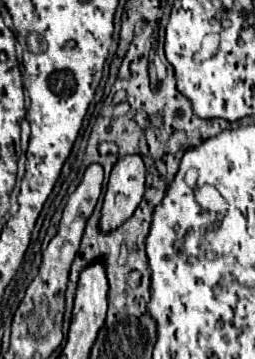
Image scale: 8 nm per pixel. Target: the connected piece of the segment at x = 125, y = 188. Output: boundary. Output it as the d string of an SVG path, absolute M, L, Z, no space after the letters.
M123 155L111 169L101 207L99 231L109 233L123 225L137 209L145 191L145 165L141 155Z

